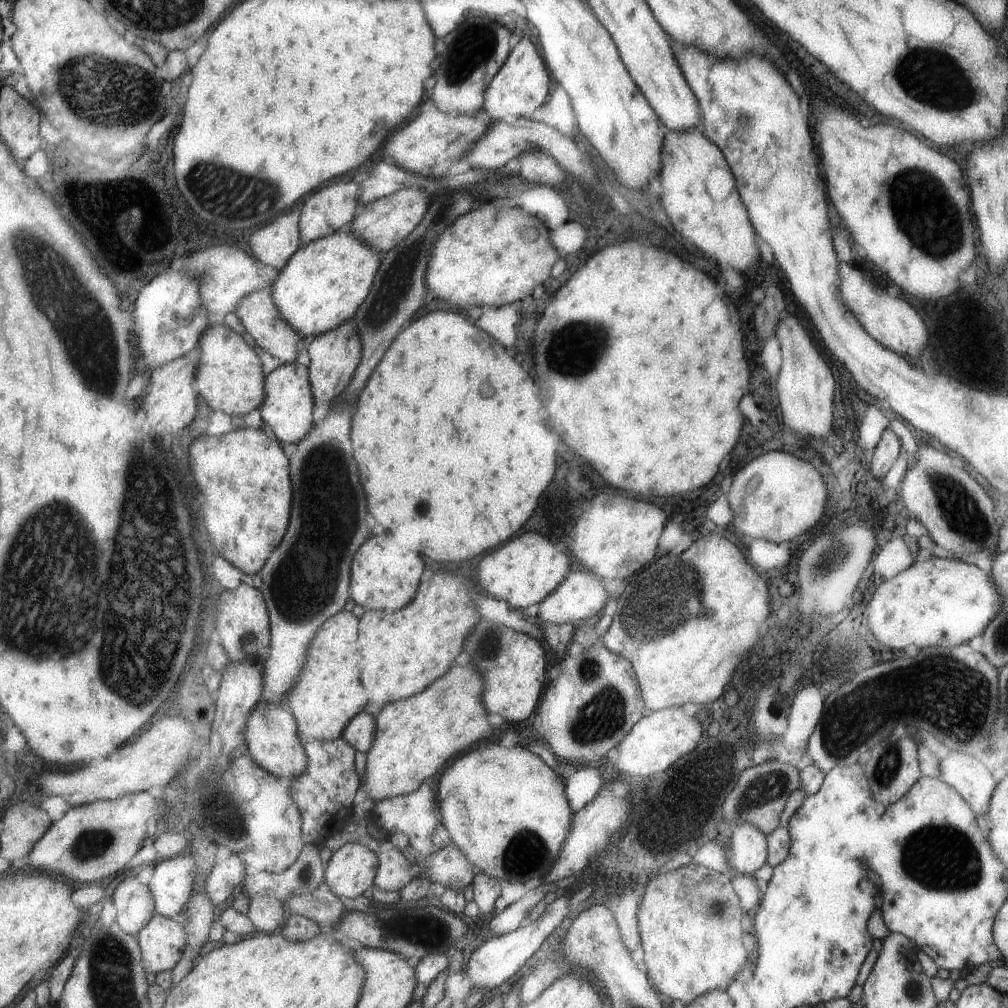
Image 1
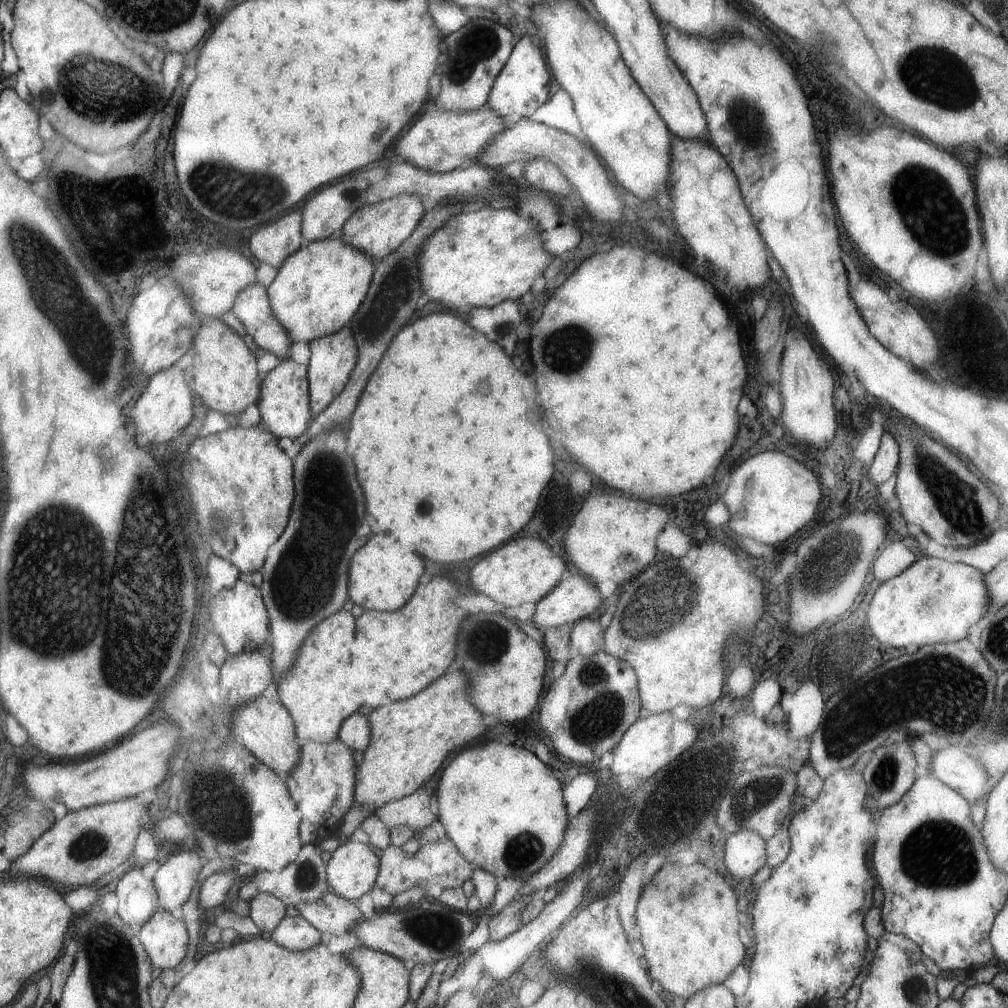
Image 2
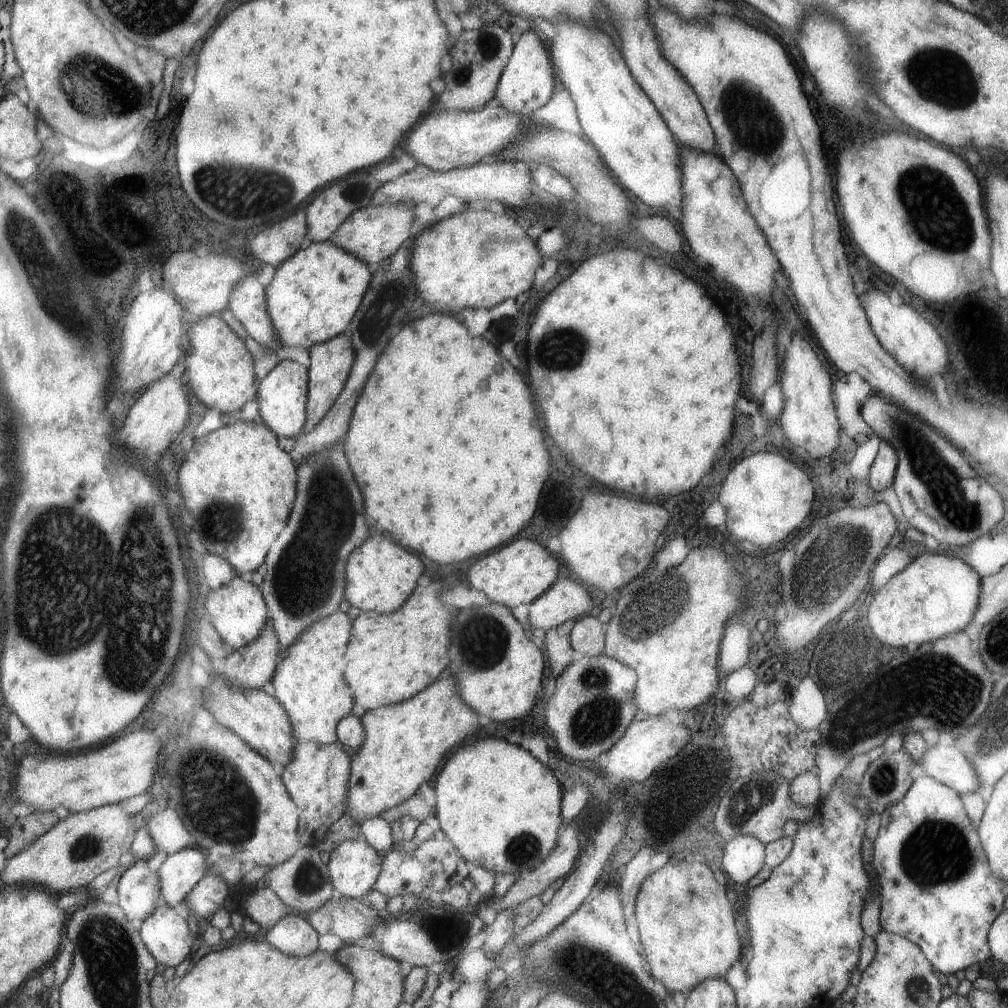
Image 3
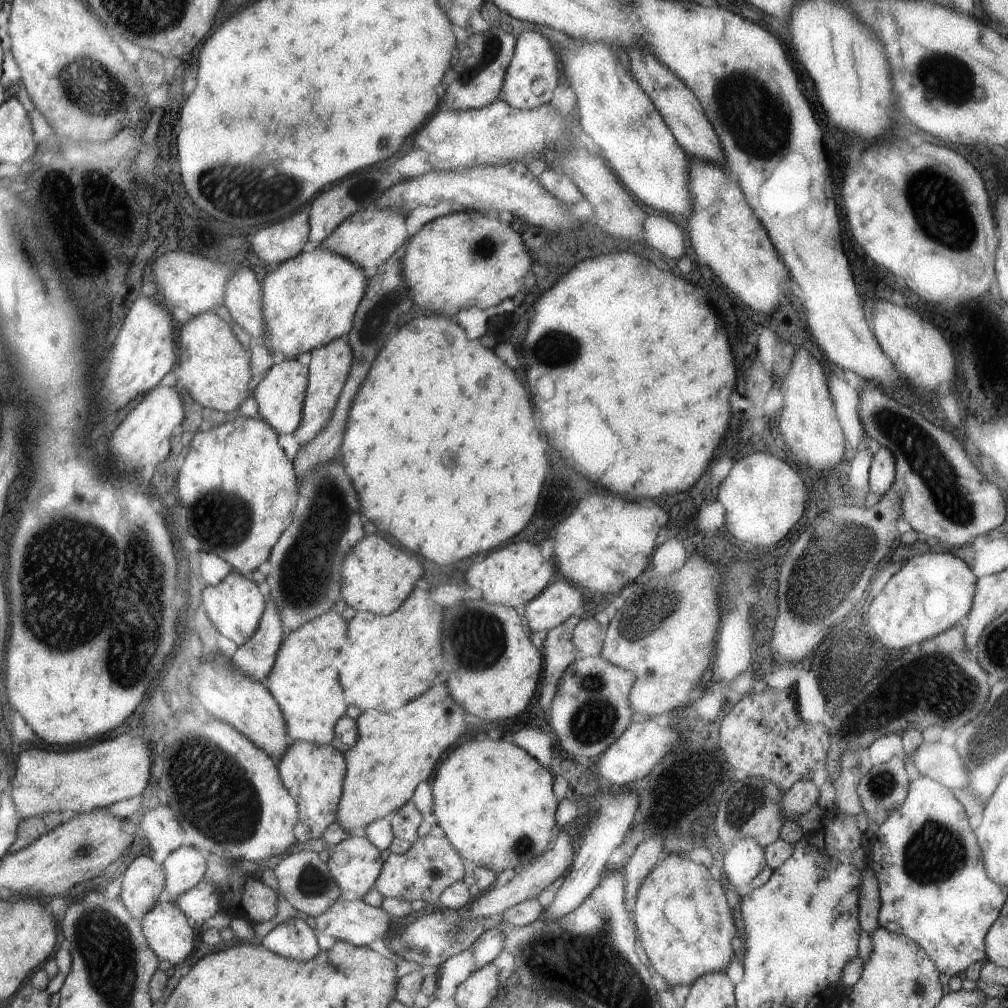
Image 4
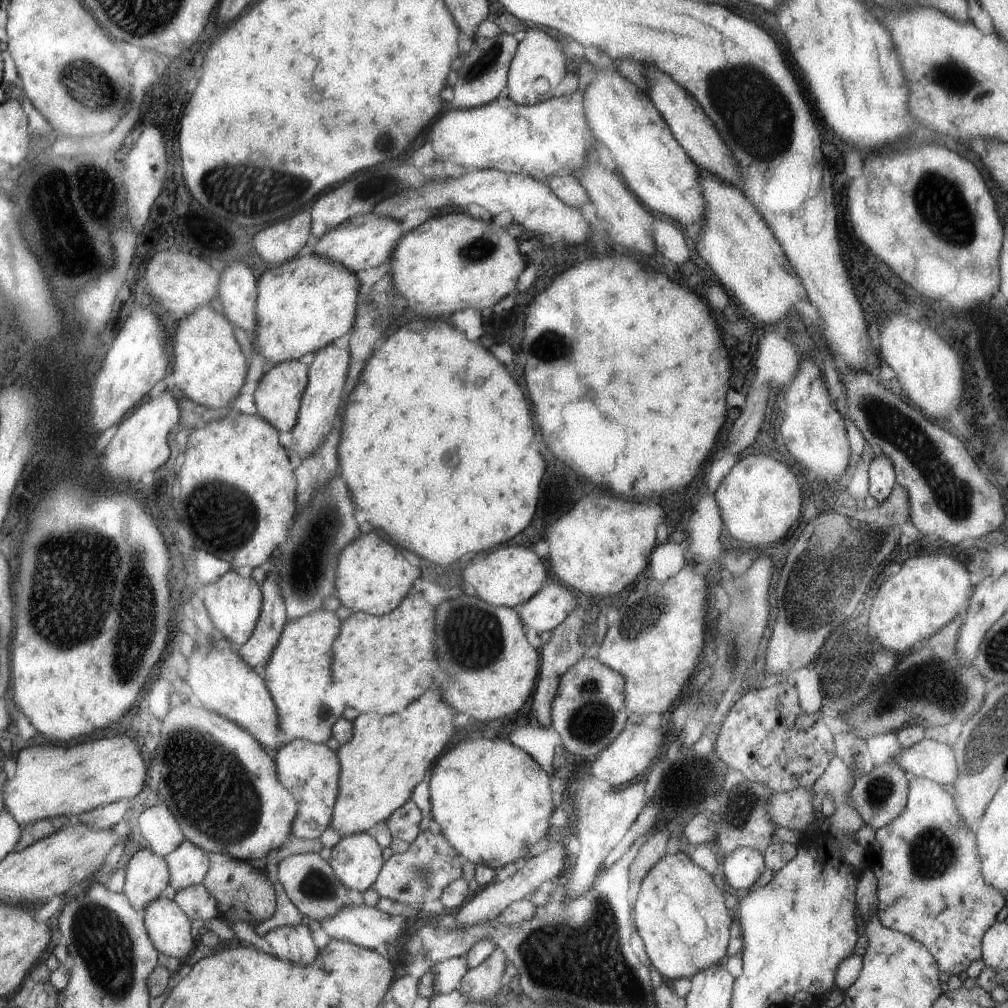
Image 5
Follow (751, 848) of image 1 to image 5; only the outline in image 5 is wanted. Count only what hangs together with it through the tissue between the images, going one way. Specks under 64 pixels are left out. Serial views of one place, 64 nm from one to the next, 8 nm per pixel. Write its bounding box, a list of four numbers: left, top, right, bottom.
[717,848,765,892]

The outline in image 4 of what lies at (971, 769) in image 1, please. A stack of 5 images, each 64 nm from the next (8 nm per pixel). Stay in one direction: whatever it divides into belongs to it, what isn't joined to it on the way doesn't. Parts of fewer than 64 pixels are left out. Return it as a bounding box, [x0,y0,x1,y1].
[905,742,965,788]

